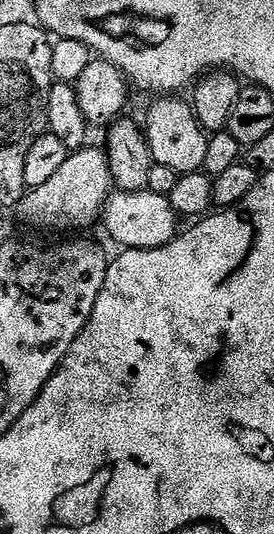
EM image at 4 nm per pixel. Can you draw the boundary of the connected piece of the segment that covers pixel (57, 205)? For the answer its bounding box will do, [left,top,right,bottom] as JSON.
[19,147,113,225]

